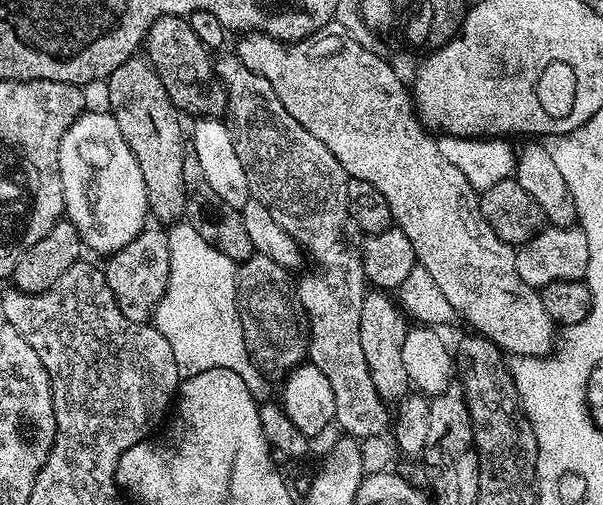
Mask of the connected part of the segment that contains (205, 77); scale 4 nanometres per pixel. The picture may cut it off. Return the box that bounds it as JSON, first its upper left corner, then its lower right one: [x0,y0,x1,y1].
[144,16,226,118]

